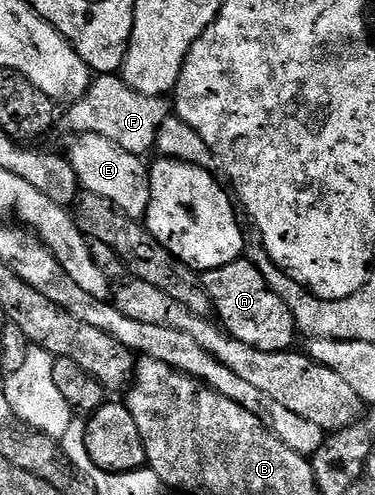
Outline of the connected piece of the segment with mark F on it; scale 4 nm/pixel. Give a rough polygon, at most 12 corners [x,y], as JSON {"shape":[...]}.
{"shape":[[101,75],[68,106],[73,135],[95,133],[145,155],[157,144],[165,97]]}

